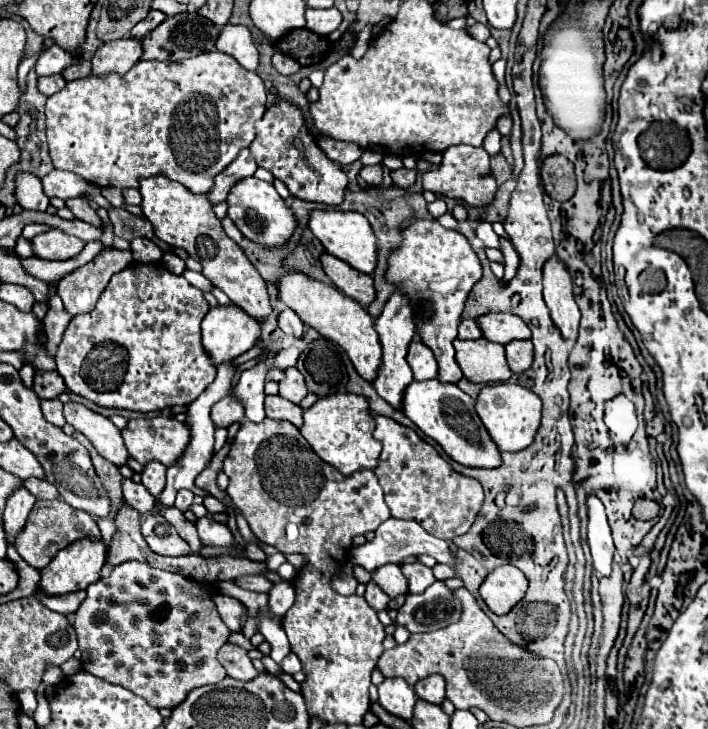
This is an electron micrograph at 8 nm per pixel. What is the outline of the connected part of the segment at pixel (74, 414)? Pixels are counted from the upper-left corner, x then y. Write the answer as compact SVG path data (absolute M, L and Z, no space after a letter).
M66 403L64 417L66 423L70 423L76 431L84 433L92 441L92 445L104 459L108 459L116 467L126 465L128 449L122 441L120 429L110 419L86 409L80 403Z

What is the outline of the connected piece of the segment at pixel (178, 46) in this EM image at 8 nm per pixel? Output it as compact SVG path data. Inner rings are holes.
M188 9L186 13L168 17L164 23L160 23L150 35L142 39L144 45L144 55L142 59L160 59L160 61L178 61L184 57L196 57L200 53L216 49L216 39L218 39L218 27L208 21L206 17L198 15L194 9Z

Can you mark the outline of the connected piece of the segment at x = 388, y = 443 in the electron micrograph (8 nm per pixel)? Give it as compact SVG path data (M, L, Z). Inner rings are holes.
M374 415L376 431L374 439L382 443L382 453L374 469L380 487L384 489L386 505L392 511L392 517L412 519L420 523L430 535L445 541L451 541L456 535L462 535L474 523L484 493L478 481L464 477L452 471L450 463L438 455L438 451L420 439L412 429L400 427L400 423Z

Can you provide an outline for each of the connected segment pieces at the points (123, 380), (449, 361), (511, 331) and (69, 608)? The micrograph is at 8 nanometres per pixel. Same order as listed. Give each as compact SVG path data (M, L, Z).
M162 261L132 263L128 269L114 273L90 313L76 315L70 321L56 351L56 371L72 393L100 407L152 413L164 407L188 405L216 377L216 369L208 365L208 357L200 349L200 323L208 311L210 305L204 293L192 287L182 275L170 273Z
M416 219L402 231L402 245L390 255L388 281L400 291L410 295L418 333L422 341L432 349L438 361L438 379L444 383L458 383L464 375L454 359L452 341L458 335L460 315L472 285L482 277L482 265L472 251L468 239L458 231L444 229L436 219Z
M510 311L480 316L480 329L484 329L484 337L488 341L494 341L500 345L506 345L506 343L516 341L516 339L520 341L520 339L532 337L528 325Z
M36 593L36 597L52 611L62 613L62 615L70 615L76 613L80 603L86 599L86 593L68 593L68 597L40 597L40 593Z

